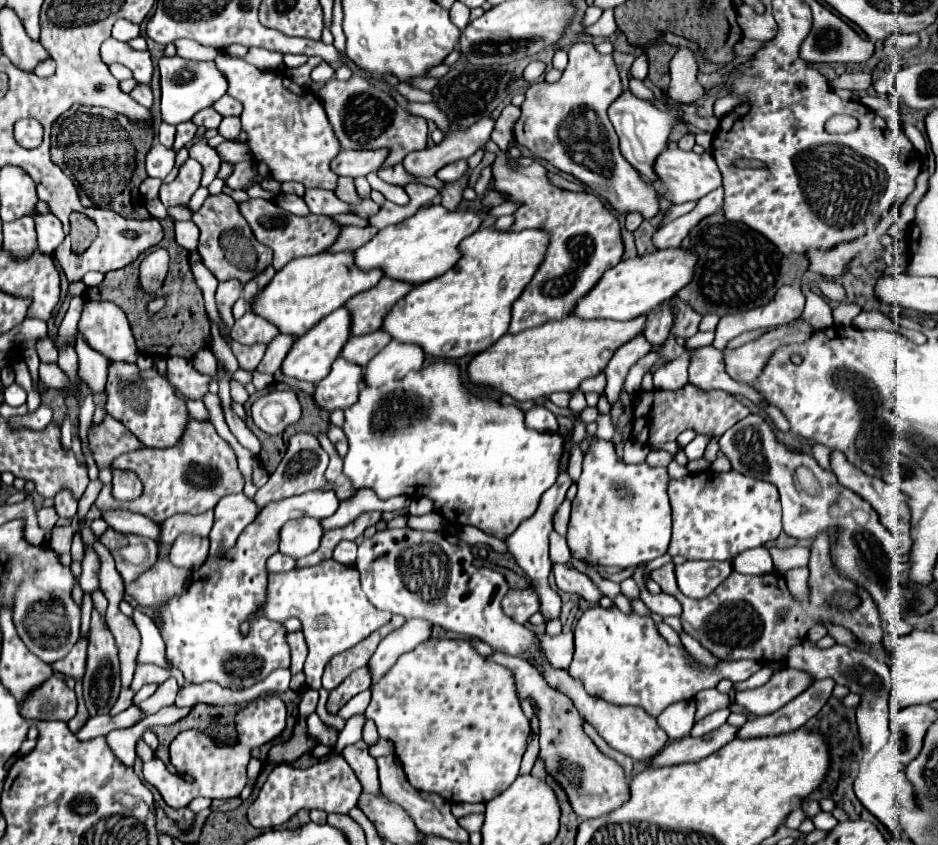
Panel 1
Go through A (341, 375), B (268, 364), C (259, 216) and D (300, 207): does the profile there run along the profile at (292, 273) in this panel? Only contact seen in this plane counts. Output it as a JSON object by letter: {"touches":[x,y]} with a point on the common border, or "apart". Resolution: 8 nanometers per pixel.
{"A":"apart","B":{"touches":[288,334]},"C":{"touches":[300,257]},"D":"apart"}

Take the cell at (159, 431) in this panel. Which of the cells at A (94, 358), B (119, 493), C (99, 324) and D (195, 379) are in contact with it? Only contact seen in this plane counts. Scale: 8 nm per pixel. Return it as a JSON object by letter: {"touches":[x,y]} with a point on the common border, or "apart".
{"A":{"touches":[107,376]},"B":"apart","C":{"touches":[122,362]},"D":{"touches":[171,384]}}

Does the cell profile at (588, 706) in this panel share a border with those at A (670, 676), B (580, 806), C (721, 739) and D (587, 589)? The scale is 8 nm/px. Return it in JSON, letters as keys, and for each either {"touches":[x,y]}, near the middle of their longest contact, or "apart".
{"A":{"touches":[608,701]},"B":{"touches":[563,693]},"C":{"touches":[657,753]},"D":"apart"}

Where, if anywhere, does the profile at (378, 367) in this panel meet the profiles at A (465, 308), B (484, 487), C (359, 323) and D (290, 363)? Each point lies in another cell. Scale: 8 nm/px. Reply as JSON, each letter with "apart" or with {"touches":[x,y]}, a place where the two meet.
{"A":{"touches":[410,343]},"B":{"touches":[392,381]},"C":"apart","D":"apart"}

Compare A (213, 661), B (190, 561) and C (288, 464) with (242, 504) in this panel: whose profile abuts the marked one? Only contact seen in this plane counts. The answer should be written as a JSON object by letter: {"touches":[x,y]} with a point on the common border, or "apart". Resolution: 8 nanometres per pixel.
{"A":{"touches":[238,537]},"B":{"touches":[209,545]},"C":{"touches":[255,503]}}

